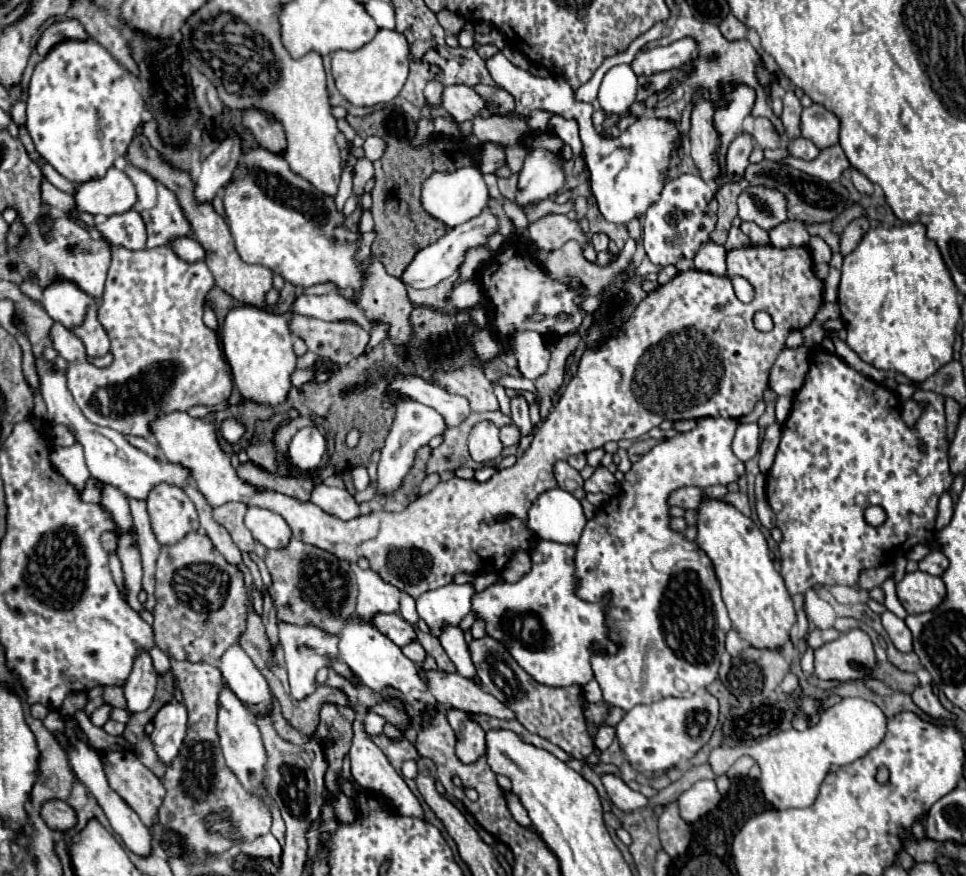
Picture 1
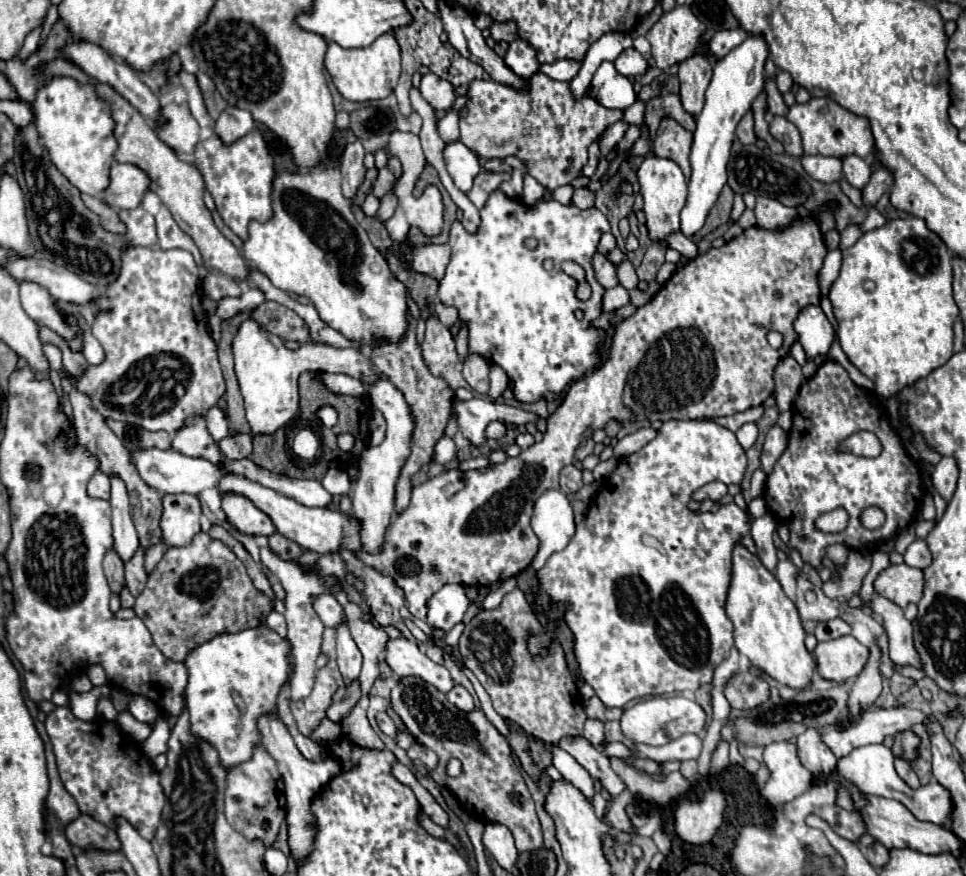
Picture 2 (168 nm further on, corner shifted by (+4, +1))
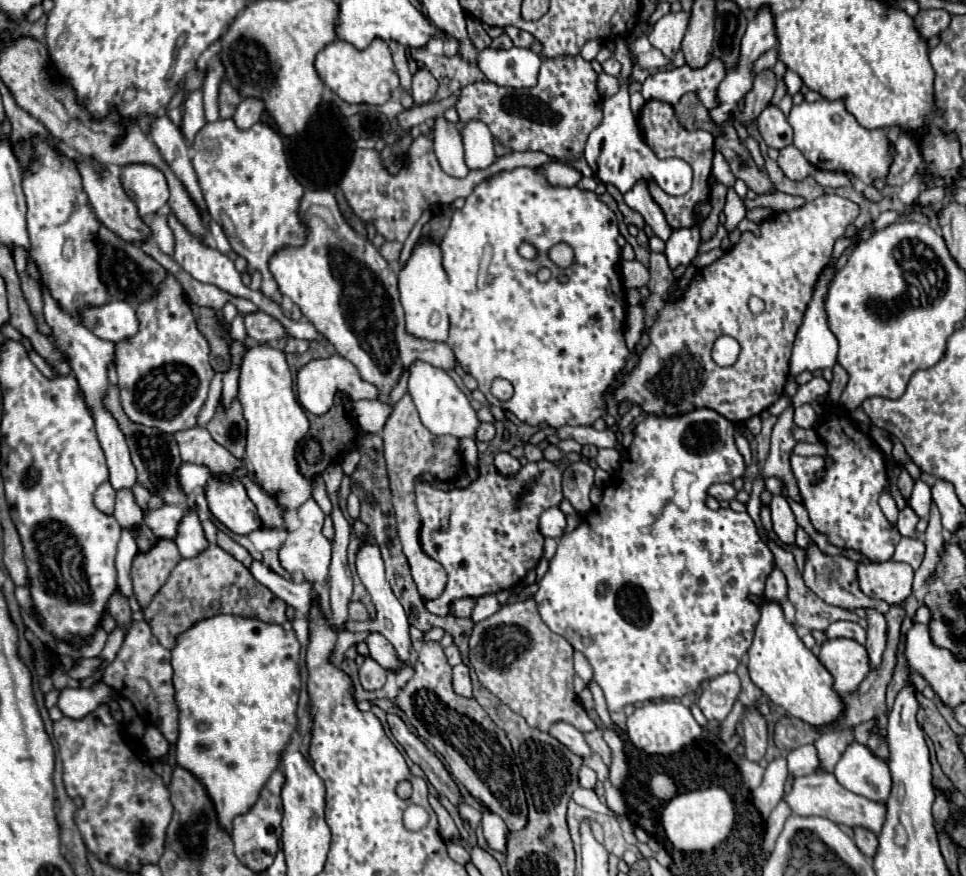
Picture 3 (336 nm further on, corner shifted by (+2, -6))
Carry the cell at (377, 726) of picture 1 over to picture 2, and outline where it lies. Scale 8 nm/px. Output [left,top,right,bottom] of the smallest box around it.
[377,711,397,737]

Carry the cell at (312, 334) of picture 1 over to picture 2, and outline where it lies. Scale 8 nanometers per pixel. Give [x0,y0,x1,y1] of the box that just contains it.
[251,301,309,343]

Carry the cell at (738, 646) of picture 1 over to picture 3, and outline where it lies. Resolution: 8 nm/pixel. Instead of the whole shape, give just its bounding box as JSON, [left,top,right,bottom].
[697,672,741,722]

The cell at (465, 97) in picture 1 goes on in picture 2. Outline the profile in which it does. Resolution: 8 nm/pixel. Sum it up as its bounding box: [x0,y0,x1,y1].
[419,73,455,109]

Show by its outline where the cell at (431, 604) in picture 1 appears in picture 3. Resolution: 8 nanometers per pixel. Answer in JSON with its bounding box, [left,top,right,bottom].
[451,598,475,618]

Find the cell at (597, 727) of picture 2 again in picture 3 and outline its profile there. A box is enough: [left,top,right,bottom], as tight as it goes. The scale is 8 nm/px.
[535,408,775,712]

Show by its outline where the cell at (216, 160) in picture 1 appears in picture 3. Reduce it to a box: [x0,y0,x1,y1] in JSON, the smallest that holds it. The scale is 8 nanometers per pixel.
[233,100,263,130]

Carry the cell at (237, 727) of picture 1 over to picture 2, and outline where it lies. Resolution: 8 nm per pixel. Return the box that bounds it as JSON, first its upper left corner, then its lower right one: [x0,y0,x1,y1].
[225,745,285,847]

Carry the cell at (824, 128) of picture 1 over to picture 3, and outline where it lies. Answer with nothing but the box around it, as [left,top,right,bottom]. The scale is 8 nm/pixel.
[789,98,893,184]

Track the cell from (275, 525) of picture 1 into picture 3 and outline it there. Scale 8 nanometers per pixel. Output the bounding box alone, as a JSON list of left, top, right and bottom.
[205,480,263,536]

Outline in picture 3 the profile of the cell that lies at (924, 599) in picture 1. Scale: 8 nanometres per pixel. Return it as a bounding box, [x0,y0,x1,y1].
[857,560,913,606]

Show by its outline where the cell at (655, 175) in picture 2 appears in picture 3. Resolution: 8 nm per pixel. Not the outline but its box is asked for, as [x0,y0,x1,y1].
[585,40,691,196]

